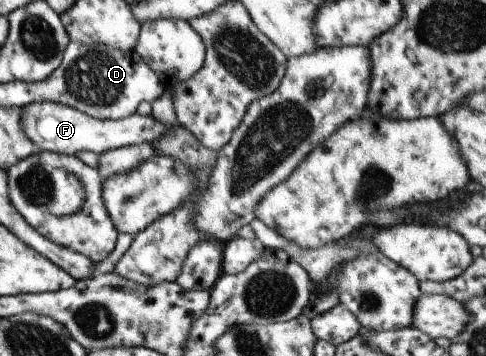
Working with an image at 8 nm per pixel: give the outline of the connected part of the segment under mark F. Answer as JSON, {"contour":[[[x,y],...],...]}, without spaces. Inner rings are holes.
{"contour":[[[51,101],[35,102],[23,107],[21,126],[29,140],[37,144],[41,151],[75,156],[77,153],[89,150],[100,155],[118,148],[143,143],[151,144],[168,130],[168,126],[165,124],[155,122],[152,115],[141,116],[135,113],[129,118],[119,120],[96,119],[69,105]]]}

